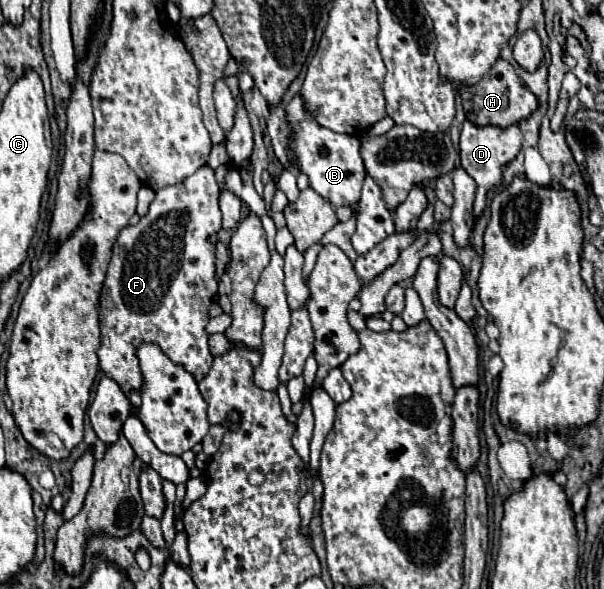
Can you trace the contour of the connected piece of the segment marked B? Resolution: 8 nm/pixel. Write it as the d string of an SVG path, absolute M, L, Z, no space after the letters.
M296 96L288 104L288 122L290 130L294 134L294 142L290 144L296 160L298 160L298 170L308 174L310 186L332 206L352 206L360 198L362 182L366 178L366 170L360 158L360 142L356 136L350 134L338 134L332 130L326 130L318 126L312 116L304 110L304 102L300 96Z

